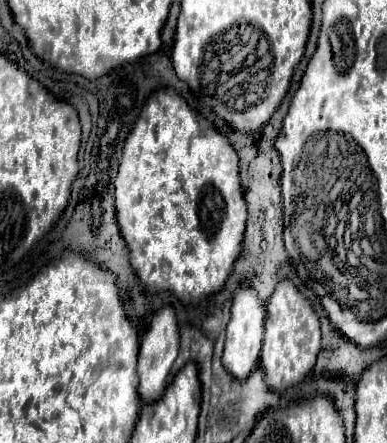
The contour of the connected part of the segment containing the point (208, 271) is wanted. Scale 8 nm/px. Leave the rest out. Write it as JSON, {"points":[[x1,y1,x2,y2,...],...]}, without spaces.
{"points":[[164,89,160,95,152,95,152,101,146,101,142,107,132,131,126,137,122,159,120,159,120,169,116,177,116,215,118,215,118,225,122,231,122,237,130,249,130,263,136,269,140,281,146,285,150,291,172,291,178,295,182,303,198,303,202,297,212,295,222,289,228,273,232,271,232,265,240,253,242,245,242,233,244,233,244,223,246,223,246,205,242,197,242,187,240,187,240,177,238,177,238,155,232,149,230,141,216,131,212,123,208,123,202,115,198,115,194,109,188,107,188,103,180,95,168,95,168,89]]}

